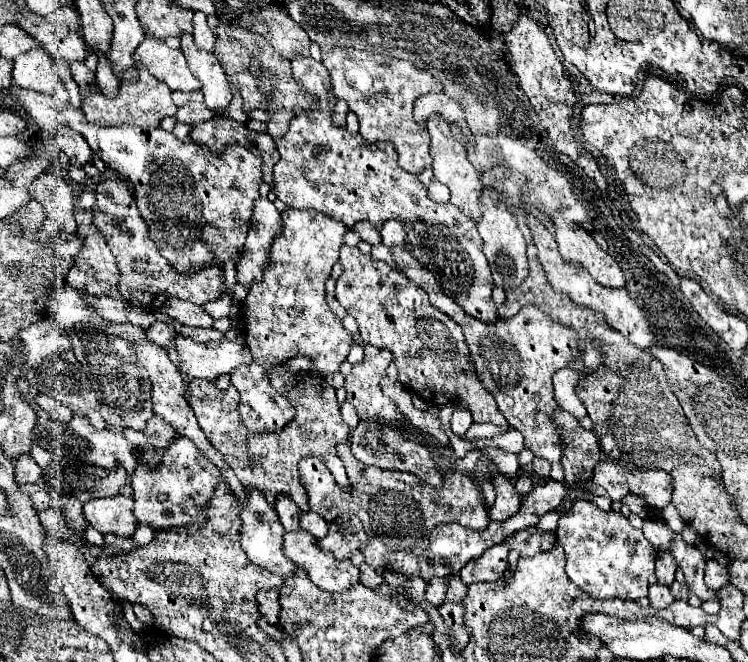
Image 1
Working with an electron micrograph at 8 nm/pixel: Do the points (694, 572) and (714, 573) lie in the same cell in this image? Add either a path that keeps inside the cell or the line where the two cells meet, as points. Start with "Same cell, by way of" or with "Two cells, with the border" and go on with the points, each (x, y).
Two cells, with the border (706, 560), (707, 565), (705, 568), (705, 582), (707, 583), (707, 586), (709, 588), (718, 591)

